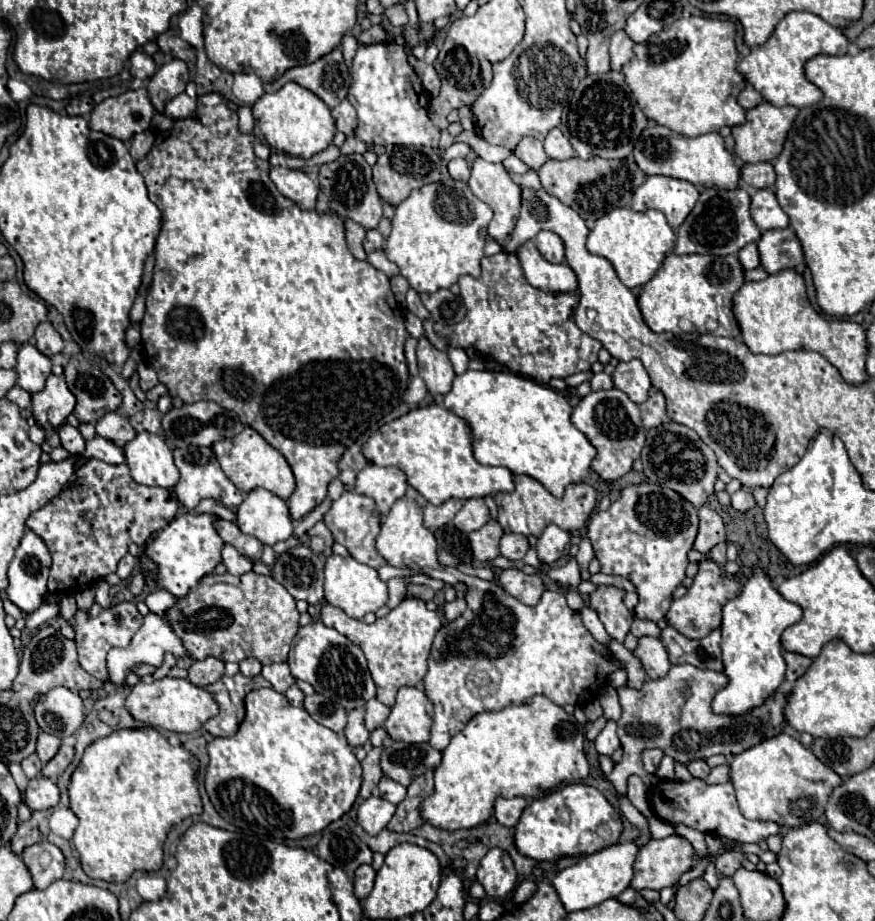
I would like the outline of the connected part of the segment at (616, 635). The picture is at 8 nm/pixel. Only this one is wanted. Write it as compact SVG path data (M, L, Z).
M599 585L597 591L589 595L589 605L597 611L607 633L619 643L623 643L631 628L630 611L626 608L623 597L625 591L615 585Z

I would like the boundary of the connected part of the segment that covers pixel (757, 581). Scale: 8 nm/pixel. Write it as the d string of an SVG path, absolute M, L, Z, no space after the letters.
M753 569L751 579L743 587L737 599L723 607L723 673L729 683L723 687L711 703L713 713L739 717L755 707L761 707L785 679L785 659L781 657L781 633L801 619L799 605L787 601L777 589L771 587L771 579L759 569Z

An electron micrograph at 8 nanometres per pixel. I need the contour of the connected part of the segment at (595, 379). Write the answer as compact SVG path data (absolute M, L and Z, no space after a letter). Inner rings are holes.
M597 373L589 379L589 385L591 385L591 391L599 391L599 389L613 389L613 381L607 373Z

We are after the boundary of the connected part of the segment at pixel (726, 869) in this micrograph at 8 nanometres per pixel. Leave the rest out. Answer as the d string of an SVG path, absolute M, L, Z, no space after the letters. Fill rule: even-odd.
M737 851L723 853L723 855L717 857L717 861L715 861L715 869L717 869L719 875L723 875L723 877L731 877L737 869L743 867L743 865L741 865L743 859L745 859L745 855L743 855L743 853L737 853Z

